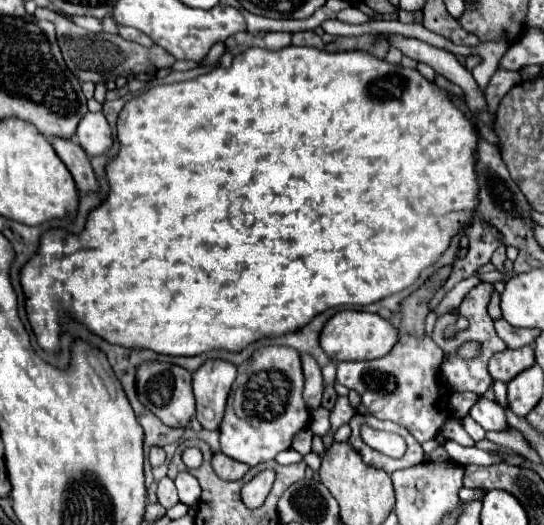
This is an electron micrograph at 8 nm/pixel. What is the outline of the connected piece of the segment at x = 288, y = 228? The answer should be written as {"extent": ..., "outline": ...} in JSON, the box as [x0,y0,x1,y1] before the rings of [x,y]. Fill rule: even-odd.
{"extent":[21,46,479,356],"outline":[[[255,46],[255,48],[249,48],[245,50],[243,54],[235,56],[231,66],[219,66],[219,68],[213,68],[213,72],[209,74],[203,74],[195,80],[189,80],[189,82],[177,82],[177,84],[165,84],[165,86],[153,86],[151,90],[131,98],[123,110],[119,112],[119,118],[117,118],[117,140],[119,140],[119,152],[117,156],[105,166],[105,174],[107,174],[107,180],[109,180],[109,194],[105,198],[105,202],[101,206],[97,206],[93,212],[89,212],[87,216],[87,224],[83,228],[81,234],[69,234],[69,232],[63,232],[61,228],[49,228],[43,232],[41,236],[41,242],[39,242],[39,250],[35,252],[35,256],[29,258],[29,262],[23,264],[21,268],[21,288],[23,288],[23,294],[25,294],[25,310],[27,310],[27,318],[29,318],[29,324],[37,336],[37,342],[39,346],[45,350],[45,352],[59,352],[59,333],[60,333],[60,317],[71,316],[73,320],[81,322],[89,332],[101,336],[103,340],[107,340],[109,344],[117,344],[117,346],[123,346],[123,348],[129,348],[129,350],[153,350],[157,354],[165,354],[165,356],[199,356],[207,350],[229,350],[229,352],[241,352],[243,348],[247,348],[249,344],[257,342],[259,338],[277,338],[277,336],[283,336],[283,334],[289,334],[289,332],[297,332],[301,330],[303,326],[307,326],[317,314],[325,312],[327,308],[333,308],[333,306],[343,306],[343,304],[353,304],[353,306],[367,306],[367,304],[373,304],[377,300],[383,300],[391,294],[397,294],[405,288],[409,288],[421,274],[421,270],[425,270],[427,266],[435,264],[437,258],[447,250],[451,238],[457,234],[459,228],[463,228],[467,222],[471,222],[471,214],[473,214],[473,208],[477,206],[477,192],[479,192],[479,186],[477,186],[477,176],[475,176],[475,148],[477,148],[477,132],[475,132],[475,126],[465,118],[465,114],[449,100],[449,96],[429,84],[417,70],[411,70],[411,68],[403,68],[403,66],[395,66],[395,64],[389,64],[385,60],[379,60],[367,52],[359,52],[359,50],[353,50],[353,52],[325,52],[325,50],[315,50],[315,48],[307,48],[307,46],[287,46],[287,48],[281,48],[281,50],[267,50],[267,48],[261,48],[261,46]]]}

